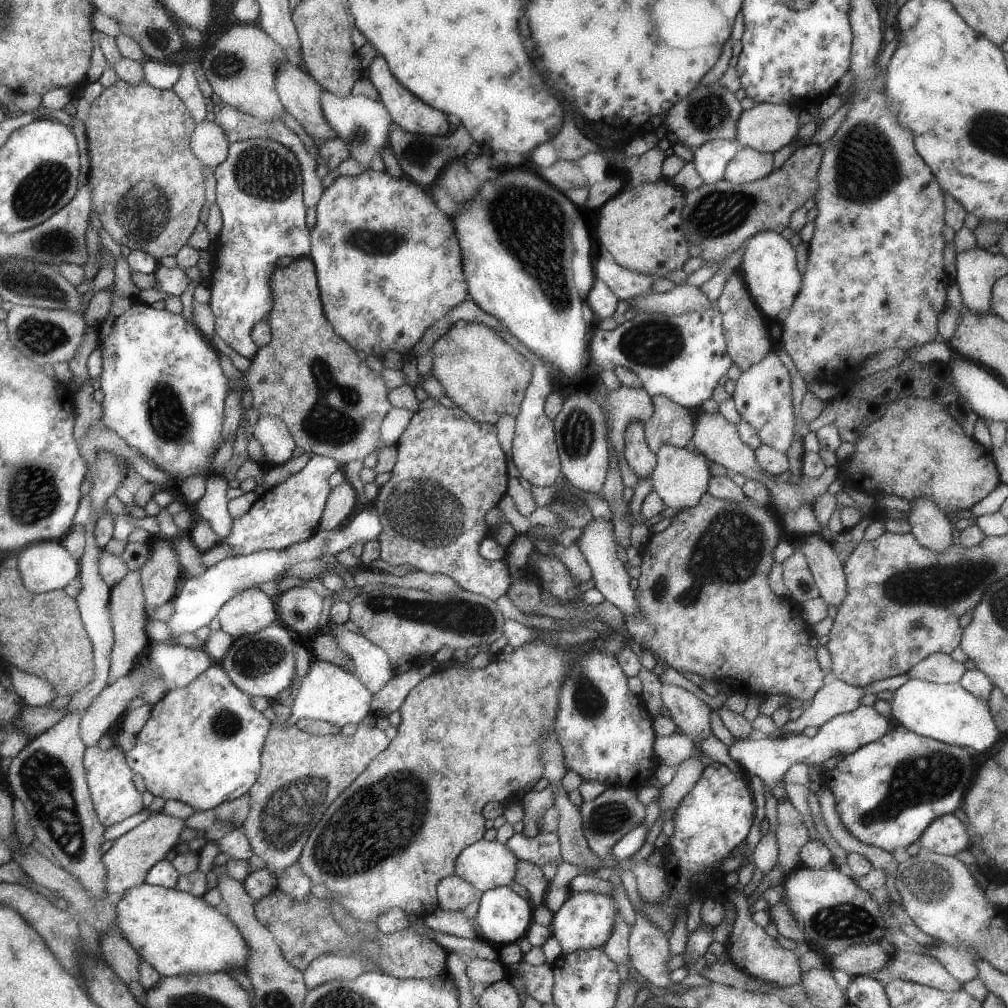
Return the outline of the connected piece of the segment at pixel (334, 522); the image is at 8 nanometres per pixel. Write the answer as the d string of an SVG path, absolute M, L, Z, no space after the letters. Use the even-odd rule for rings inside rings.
M348 480L332 488L326 508L324 509L321 528L324 530L332 530L336 526L340 526L342 522L349 520L348 516L354 514L357 502L357 493Z

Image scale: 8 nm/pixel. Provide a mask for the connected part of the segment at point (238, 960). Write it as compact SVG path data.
M148 884L130 889L125 897L116 901L119 928L127 939L136 947L141 958L150 963L164 977L181 974L202 974L225 972L230 969L247 970L248 945L246 939L239 933L238 927L227 917L221 907L211 907L203 897L158 885Z

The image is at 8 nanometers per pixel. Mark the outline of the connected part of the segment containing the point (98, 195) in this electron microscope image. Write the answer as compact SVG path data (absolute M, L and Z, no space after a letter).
M118 80L116 84L103 93L92 104L90 117L86 121L86 136L88 137L88 156L90 160L90 182L93 186L93 210L100 214L104 228L112 235L118 244L125 244L132 251L143 250L160 260L164 257L176 256L182 246L188 242L188 238L194 234L194 228L198 226L198 214L206 200L206 186L204 186L204 174L202 174L202 161L191 149L191 138L194 136L197 126L191 111L186 103L172 89L157 89L148 83L140 83L132 86L124 80Z

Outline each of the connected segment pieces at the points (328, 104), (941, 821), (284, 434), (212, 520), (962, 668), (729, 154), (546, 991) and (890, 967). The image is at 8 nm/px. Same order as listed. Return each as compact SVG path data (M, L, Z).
M323 89L322 105L325 118L337 132L337 136L347 143L350 158L356 159L365 169L370 168L372 158L381 157L389 146L391 124L394 122L386 105L379 99L365 95L337 97L326 89Z
M948 813L935 818L920 835L920 844L930 852L939 855L956 855L967 850L971 837L967 831L966 823L960 816Z
M264 415L258 419L251 432L262 445L268 466L281 465L290 460L295 440L281 417Z
M209 474L206 476L206 492L195 502L197 516L208 522L210 528L220 537L224 538L232 530L232 521L228 510L228 481L222 474Z
M934 653L910 669L906 678L924 679L935 683L958 683L967 670L965 663L953 660L951 655Z
M712 139L693 151L693 163L704 183L724 179L726 165L743 146L734 139Z
M522 960L519 968L515 970L516 973L514 970L509 970L509 976L516 974L520 977L524 989L524 992L521 989L521 995L527 993L543 1005L553 1003L553 969L554 965L548 962L534 966Z
M897 951L890 955L888 964L870 977L879 980L885 987L899 979L948 992L963 988L963 983L953 977L937 958L908 951Z

